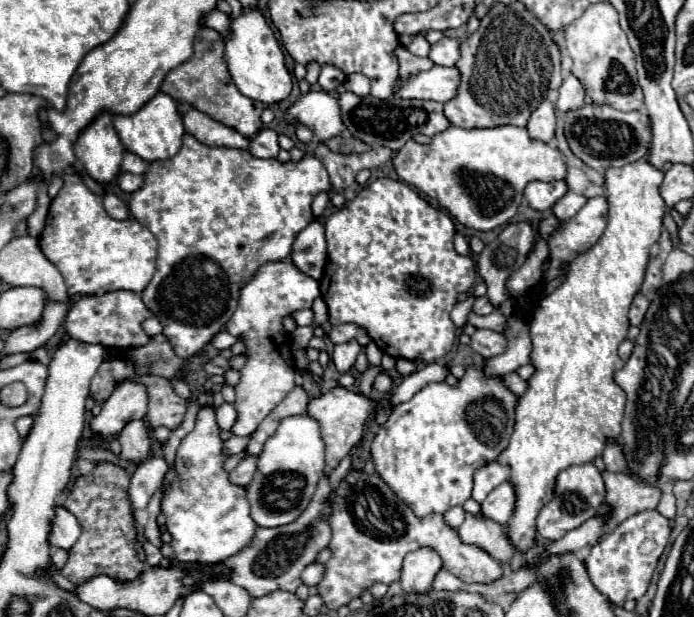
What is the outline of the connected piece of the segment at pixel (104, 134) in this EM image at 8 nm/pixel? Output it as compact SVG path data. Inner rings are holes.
M101 113L75 143L77 161L97 183L109 183L121 173L123 145L113 129L113 117Z

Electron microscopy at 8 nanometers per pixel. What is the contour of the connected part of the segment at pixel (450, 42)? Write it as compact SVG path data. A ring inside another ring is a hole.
M443 37L439 43L431 45L429 59L441 67L453 67L455 61L459 59L459 41Z

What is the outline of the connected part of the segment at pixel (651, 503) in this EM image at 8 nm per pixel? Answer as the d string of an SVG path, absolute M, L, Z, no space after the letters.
M603 471L603 481L607 487L605 501L611 501L611 505L619 505L619 513L615 513L615 521L607 525L607 533L611 533L619 523L623 523L627 517L655 509L661 497L661 491L655 489L643 489L643 485L635 485L635 477L629 473L611 473Z

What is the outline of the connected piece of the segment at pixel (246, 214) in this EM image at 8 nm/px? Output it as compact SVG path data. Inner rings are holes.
M189 133L183 135L183 145L175 157L151 163L147 185L131 195L129 209L159 241L157 271L141 295L147 309L161 321L163 335L177 357L195 355L223 331L237 309L241 287L253 279L261 265L291 255L291 245L297 233L309 225L311 203L321 191L331 193L331 181L315 155L307 153L299 163L279 163L277 159L257 159L241 149L209 147Z

